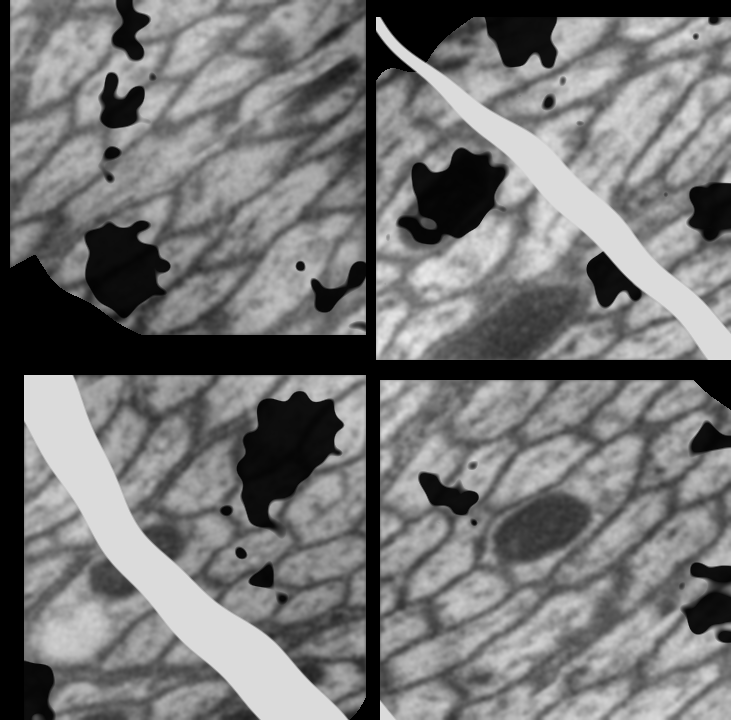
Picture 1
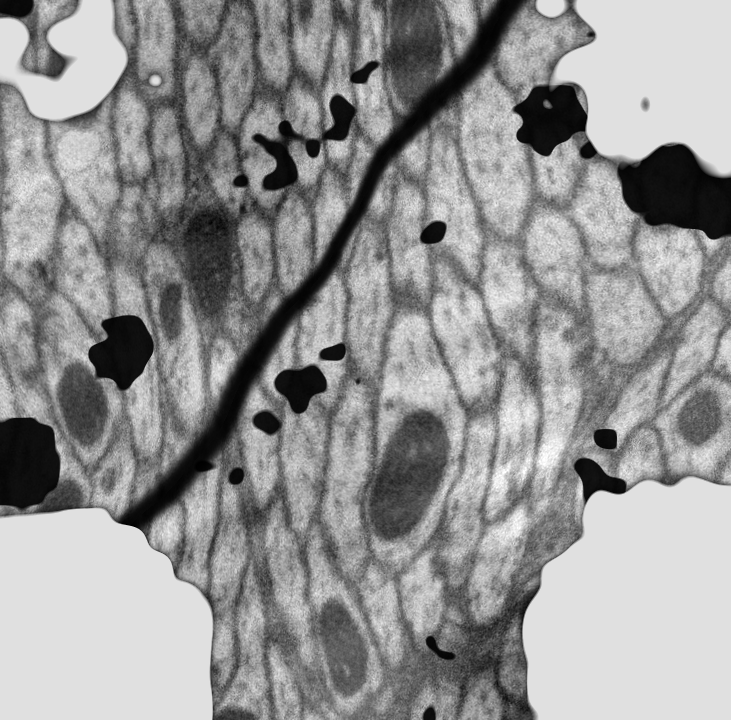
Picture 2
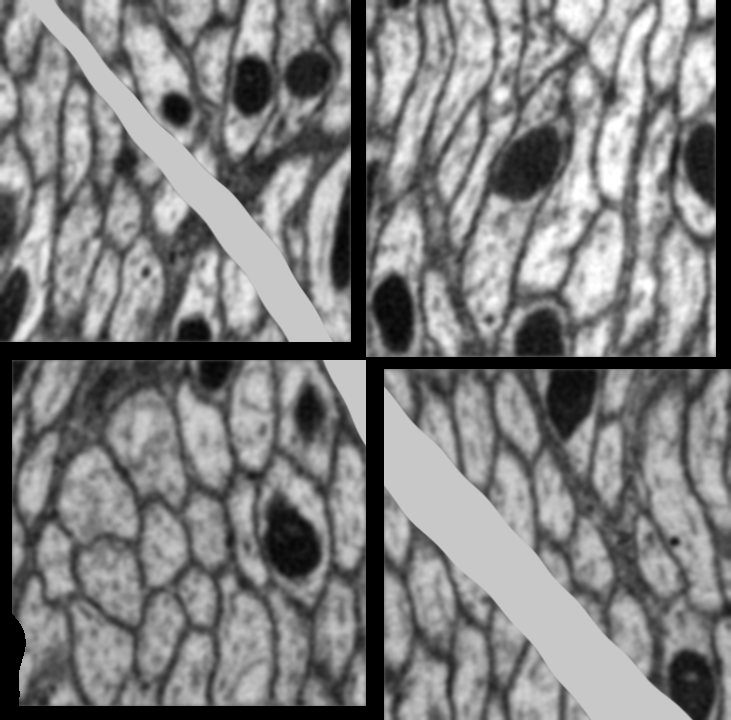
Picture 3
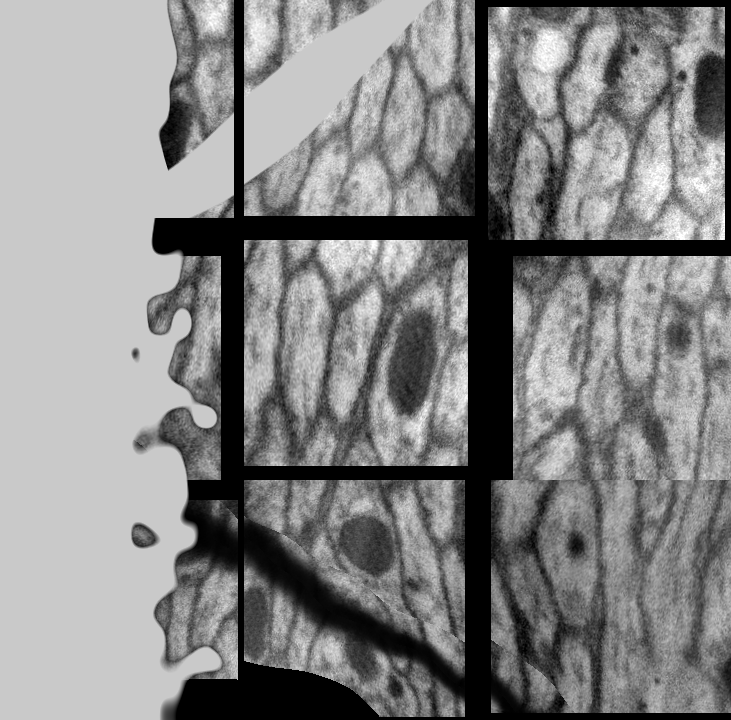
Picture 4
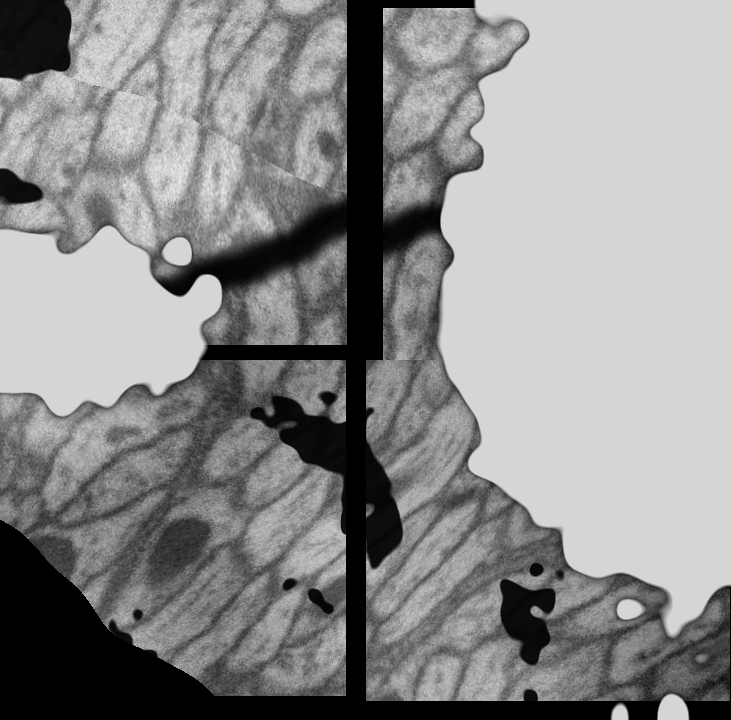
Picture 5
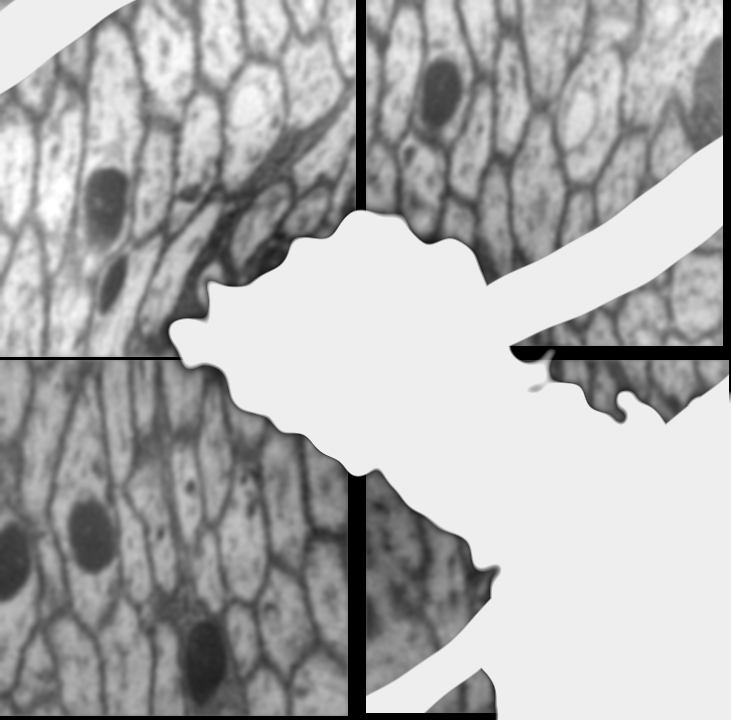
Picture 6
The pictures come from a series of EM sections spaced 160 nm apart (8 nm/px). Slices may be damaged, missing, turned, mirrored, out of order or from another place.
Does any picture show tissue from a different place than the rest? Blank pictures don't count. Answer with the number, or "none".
none

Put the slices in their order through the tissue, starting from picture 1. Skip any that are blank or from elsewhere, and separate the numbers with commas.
1, 5, 2, 6, 4, 3

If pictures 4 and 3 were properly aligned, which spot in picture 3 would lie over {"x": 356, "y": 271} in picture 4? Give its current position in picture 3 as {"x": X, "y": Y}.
{"x": 514, "y": 419}

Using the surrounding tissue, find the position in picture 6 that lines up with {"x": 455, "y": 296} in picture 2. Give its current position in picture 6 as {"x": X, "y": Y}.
{"x": 167, "y": 91}

